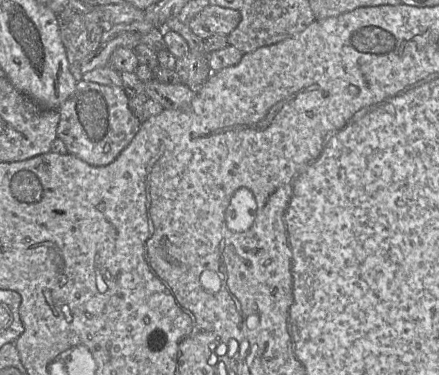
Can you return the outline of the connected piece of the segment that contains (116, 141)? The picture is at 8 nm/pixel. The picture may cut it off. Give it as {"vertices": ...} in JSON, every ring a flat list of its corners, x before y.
{"vertices":[[81,79,74,94,58,109,60,121,57,137,64,142,69,154,92,166,106,166,112,163,130,144,142,124,130,111,128,100,129,97,122,87]]}

